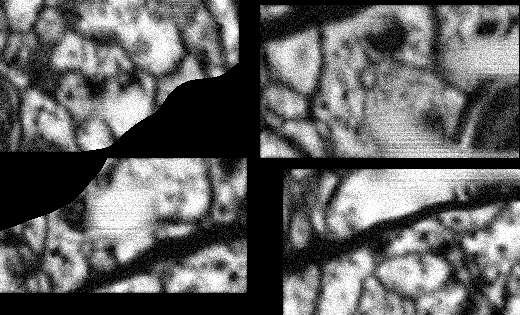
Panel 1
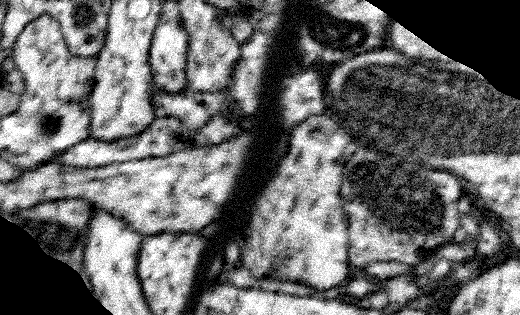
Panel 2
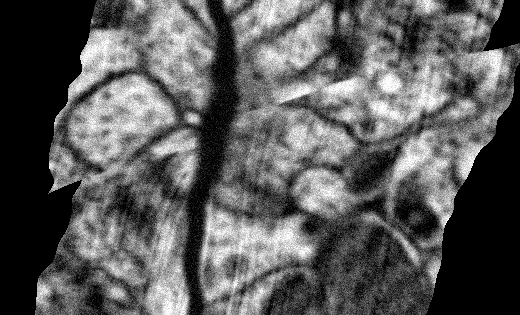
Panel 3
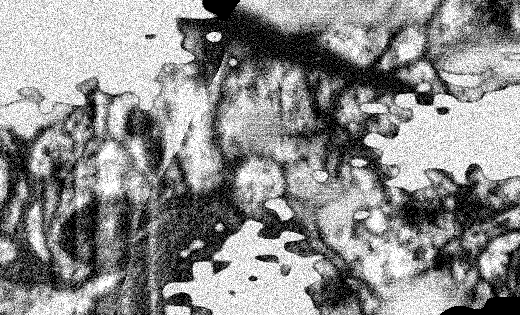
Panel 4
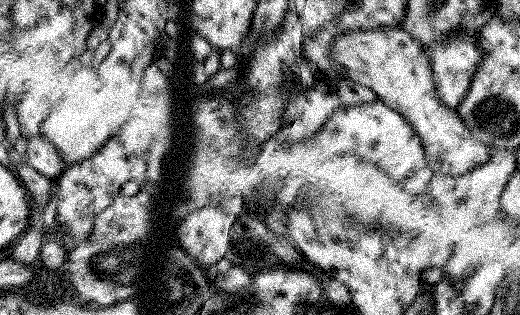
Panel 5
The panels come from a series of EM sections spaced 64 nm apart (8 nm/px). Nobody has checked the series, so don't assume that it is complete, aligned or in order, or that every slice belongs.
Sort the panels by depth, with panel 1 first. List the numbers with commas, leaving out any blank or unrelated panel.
1, 5, 4, 3, 2

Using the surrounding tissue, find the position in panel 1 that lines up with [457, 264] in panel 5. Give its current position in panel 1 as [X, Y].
[504, 306]

